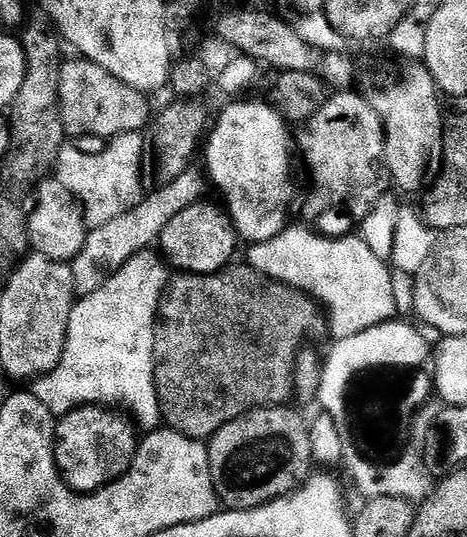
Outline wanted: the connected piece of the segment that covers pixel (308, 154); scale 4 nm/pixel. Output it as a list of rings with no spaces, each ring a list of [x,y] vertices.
[[[344,89],[333,94],[314,113],[314,117],[303,124],[298,131],[298,151],[304,154],[304,163],[312,174],[312,192],[304,203],[304,211],[308,215],[320,215],[327,207],[340,207],[348,203],[348,211],[361,221],[367,217],[372,207],[382,196],[380,186],[386,183],[386,168],[384,166],[384,120],[372,108],[367,98],[355,95],[355,90]]]

